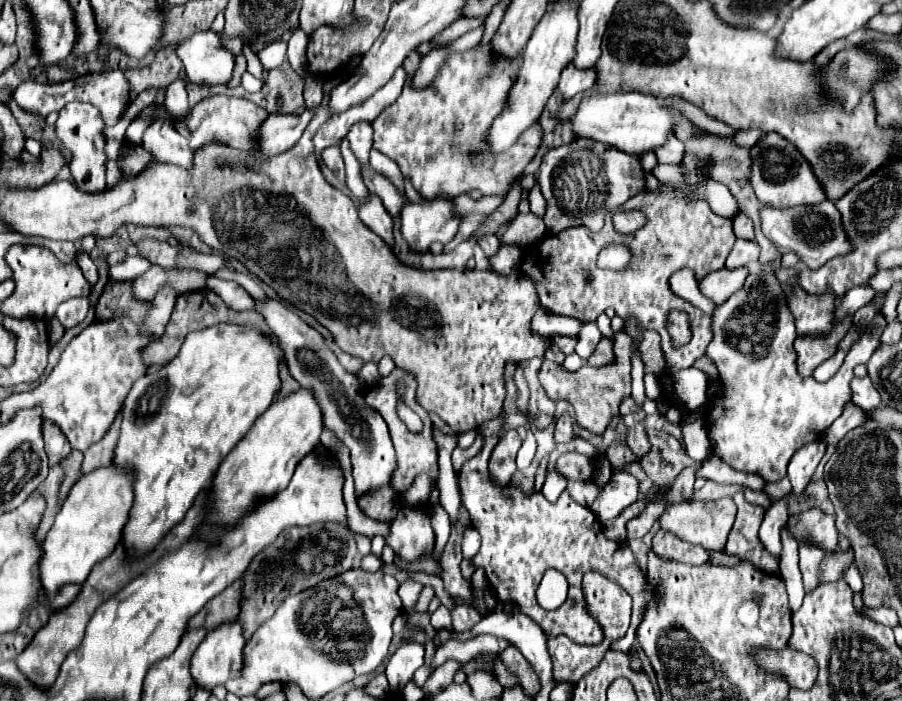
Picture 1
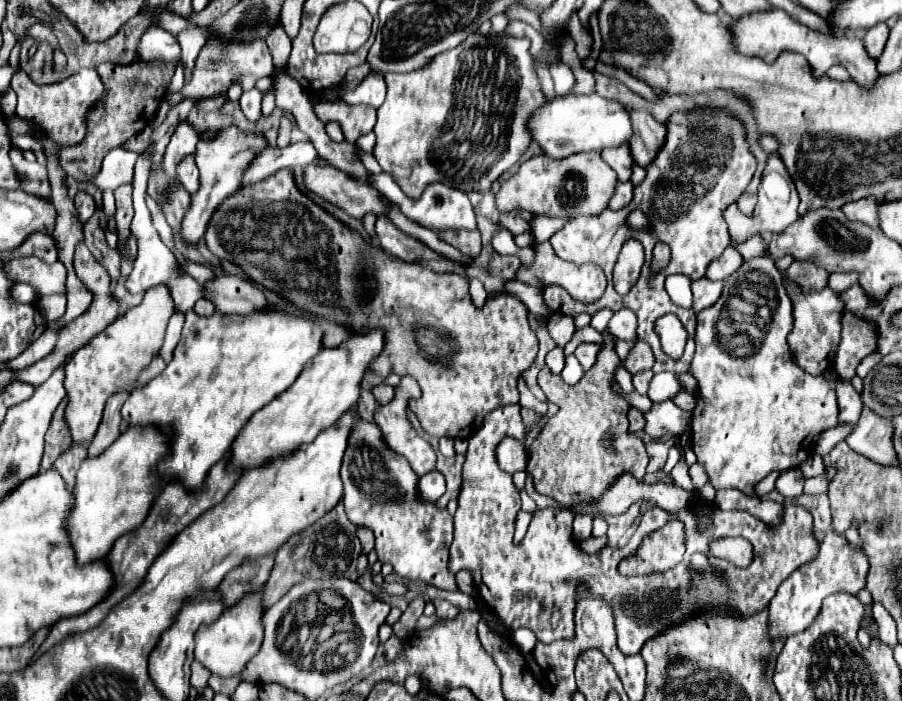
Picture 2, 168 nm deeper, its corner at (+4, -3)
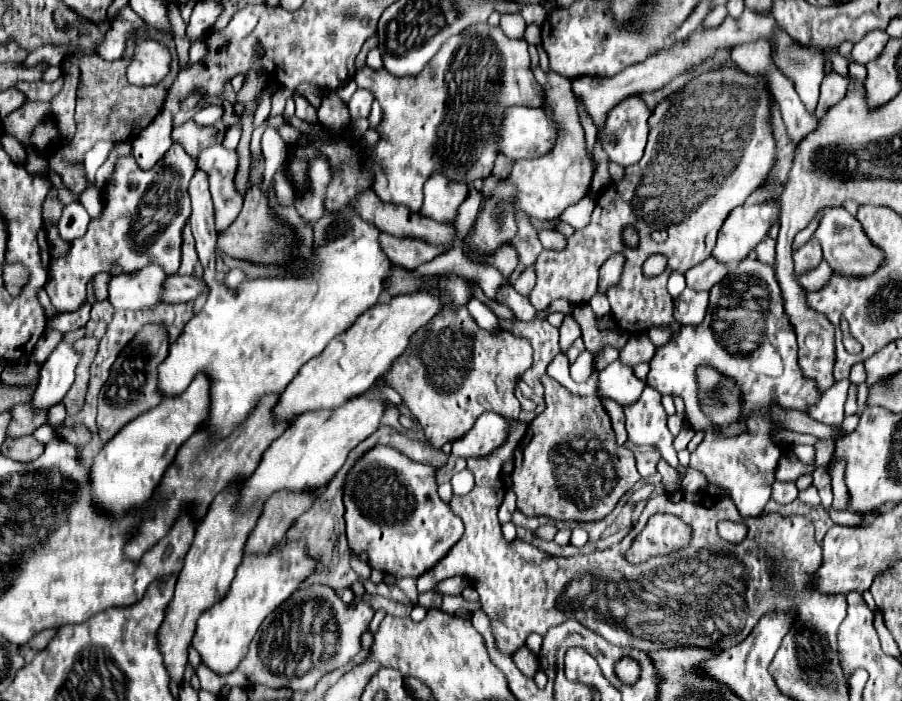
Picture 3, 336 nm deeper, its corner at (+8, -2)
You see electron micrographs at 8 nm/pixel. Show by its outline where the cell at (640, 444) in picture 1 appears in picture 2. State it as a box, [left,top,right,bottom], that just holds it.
[526,332,646,508]

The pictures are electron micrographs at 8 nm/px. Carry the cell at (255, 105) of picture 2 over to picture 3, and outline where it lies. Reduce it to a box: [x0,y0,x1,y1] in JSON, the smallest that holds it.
[222,119,242,149]

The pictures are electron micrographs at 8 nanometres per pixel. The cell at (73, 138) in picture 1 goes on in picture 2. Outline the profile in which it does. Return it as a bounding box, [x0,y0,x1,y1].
[74,194,94,224]

